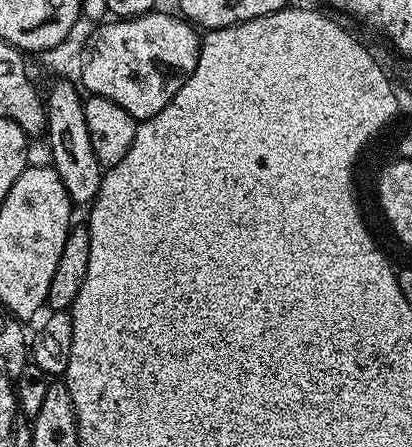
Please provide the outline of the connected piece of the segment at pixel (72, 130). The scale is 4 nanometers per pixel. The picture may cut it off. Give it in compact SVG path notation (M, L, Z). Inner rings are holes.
M57 78L53 82L54 84L49 88L49 96L47 92L43 100L45 132L47 137L49 136L49 156L53 159L50 160L51 166L59 174L69 199L74 205L89 206L99 194L103 169L91 146L91 134L87 130L87 118L85 117L85 100L78 85L72 79Z

